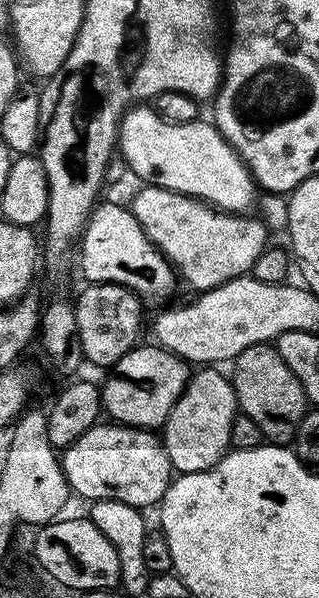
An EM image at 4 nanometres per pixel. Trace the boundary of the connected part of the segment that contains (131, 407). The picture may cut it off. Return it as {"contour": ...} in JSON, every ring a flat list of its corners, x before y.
{"contour":[[137,345,116,362,116,366,111,368,109,375,112,376,102,383,102,407,107,418,122,423,125,427,160,429,168,420,170,409,176,404,180,394,184,392,184,386,190,378,190,367,185,360,178,358,177,355,171,355,162,347]]}

